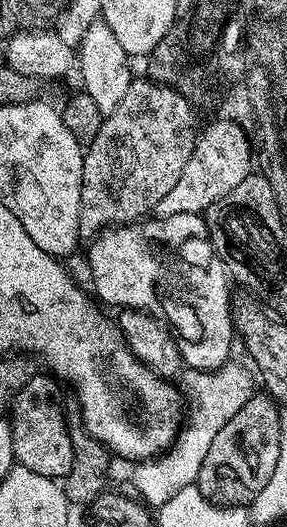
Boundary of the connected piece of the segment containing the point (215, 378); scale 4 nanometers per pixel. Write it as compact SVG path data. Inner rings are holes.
M229 360L213 372L201 372L199 368L185 367L179 373L179 383L181 381L190 386L194 406L191 412L189 409L187 420L170 448L160 456L139 461L133 467L134 484L139 492L137 495L149 507L157 508L168 502L173 495L197 483L204 457L212 446L212 439L216 438L224 423L248 402L248 398L255 395L255 377L251 369L248 366L247 368L236 363L236 360Z

